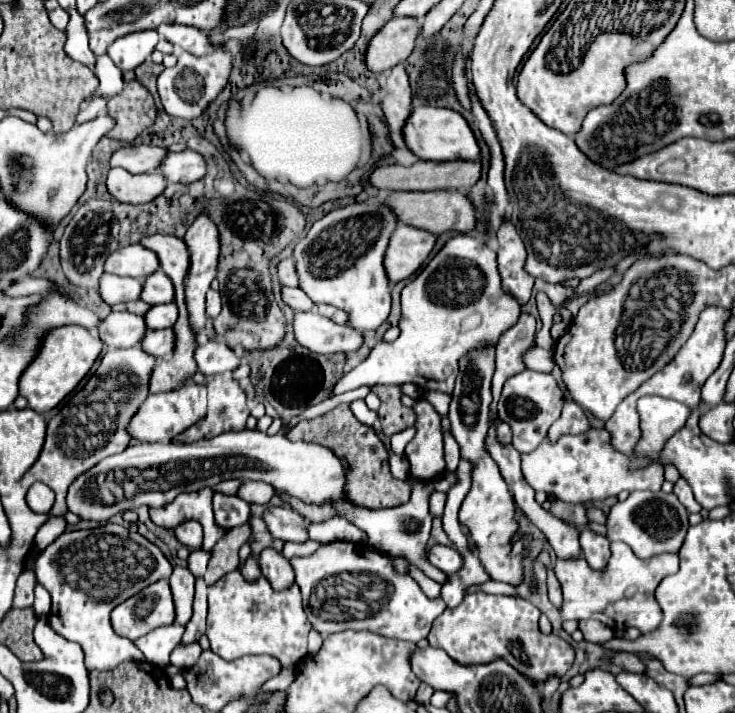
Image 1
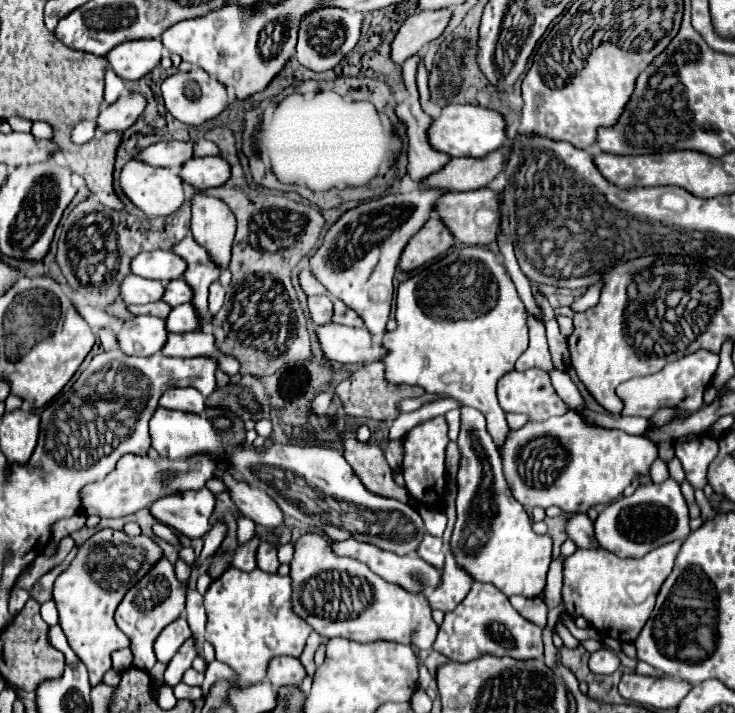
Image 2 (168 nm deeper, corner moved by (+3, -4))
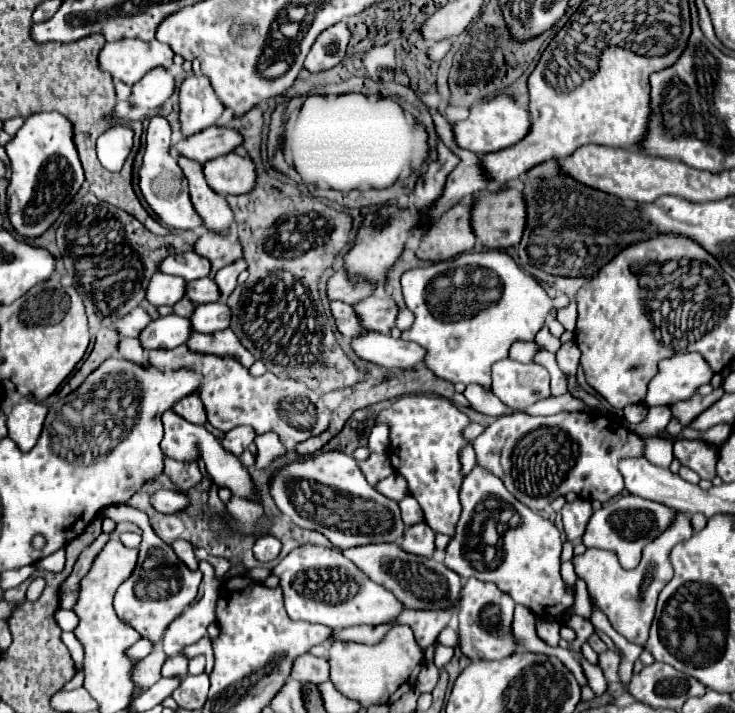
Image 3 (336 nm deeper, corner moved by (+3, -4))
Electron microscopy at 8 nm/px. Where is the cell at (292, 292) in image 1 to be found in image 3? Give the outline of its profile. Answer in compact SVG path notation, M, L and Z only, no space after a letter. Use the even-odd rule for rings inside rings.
M332 300L330 302L330 310L332 310L332 316L334 316L336 328L340 330L342 336L354 338L354 336L358 336L358 334L364 332L364 328L360 326L360 320L356 318L354 310L348 304L338 302L338 300Z

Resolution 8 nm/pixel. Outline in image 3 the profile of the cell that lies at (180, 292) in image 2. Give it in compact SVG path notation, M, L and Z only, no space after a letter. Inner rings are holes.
M202 278L202 280L194 280L186 284L186 298L194 304L208 304L220 298L218 286L214 284L214 280L210 278Z

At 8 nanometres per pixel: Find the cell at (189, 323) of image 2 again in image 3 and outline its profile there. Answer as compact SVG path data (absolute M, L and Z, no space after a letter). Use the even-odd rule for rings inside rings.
M216 300L210 304L200 304L194 308L190 316L190 326L194 332L218 332L228 328L230 322L230 310L224 300Z

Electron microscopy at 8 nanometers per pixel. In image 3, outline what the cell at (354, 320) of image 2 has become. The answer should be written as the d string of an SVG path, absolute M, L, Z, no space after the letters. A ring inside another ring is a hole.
M368 296L352 304L352 308L366 330L390 334L390 328L394 328L398 308L388 296Z

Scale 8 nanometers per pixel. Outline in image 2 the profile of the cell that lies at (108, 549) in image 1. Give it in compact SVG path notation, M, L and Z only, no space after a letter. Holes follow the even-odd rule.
M104 528L104 530L100 530L100 532L96 532L96 534L94 534L94 536L92 536L92 538L88 540L88 542L84 542L84 544L80 546L80 552L78 552L78 556L74 558L74 562L70 564L70 568L68 568L68 570L66 570L66 572L64 572L62 576L58 576L58 580L56 580L56 584L54 584L54 602L56 602L56 606L58 606L58 612L60 612L60 626L62 626L62 630L64 630L64 634L66 634L66 638L68 638L68 644L72 646L72 650L74 650L74 652L78 654L78 658L80 658L80 660L82 660L82 662L86 664L86 668L88 668L88 674L90 674L90 684L92 684L92 686L98 686L98 684L102 682L102 678L104 678L104 674L106 674L106 672L108 672L108 670L112 668L112 660L110 660L110 654L112 654L114 650L118 650L118 648L126 648L126 646L130 646L130 640L128 640L128 636L126 636L124 632L120 632L120 628L118 628L118 626L116 626L116 622L114 622L114 610L116 610L116 606L120 604L120 600L124 598L124 594L126 594L126 592L128 592L128 590L130 590L130 588L132 588L132 586L134 586L134 584L136 584L136 582L138 582L138 580L140 580L140 578L142 578L142 576L144 576L144 574L148 572L148 568L150 568L150 564L154 564L154 560L158 560L158 556L162 556L162 550L160 550L160 546L158 546L158 544L156 544L156 542L154 542L152 538L148 538L148 536L136 536L136 538L130 538L130 536L126 536L124 532L120 532L120 530L110 530L110 528ZM128 570L140 570L140 578L128 578Z

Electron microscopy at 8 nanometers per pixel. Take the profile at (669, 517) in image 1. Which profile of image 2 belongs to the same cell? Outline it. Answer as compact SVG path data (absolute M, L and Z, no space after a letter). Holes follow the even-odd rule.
M668 478L662 484L642 486L632 496L622 496L608 504L596 518L594 538L598 546L610 550L618 558L642 558L662 544L678 538L684 540L690 534L688 520L688 506L680 492L680 484Z

